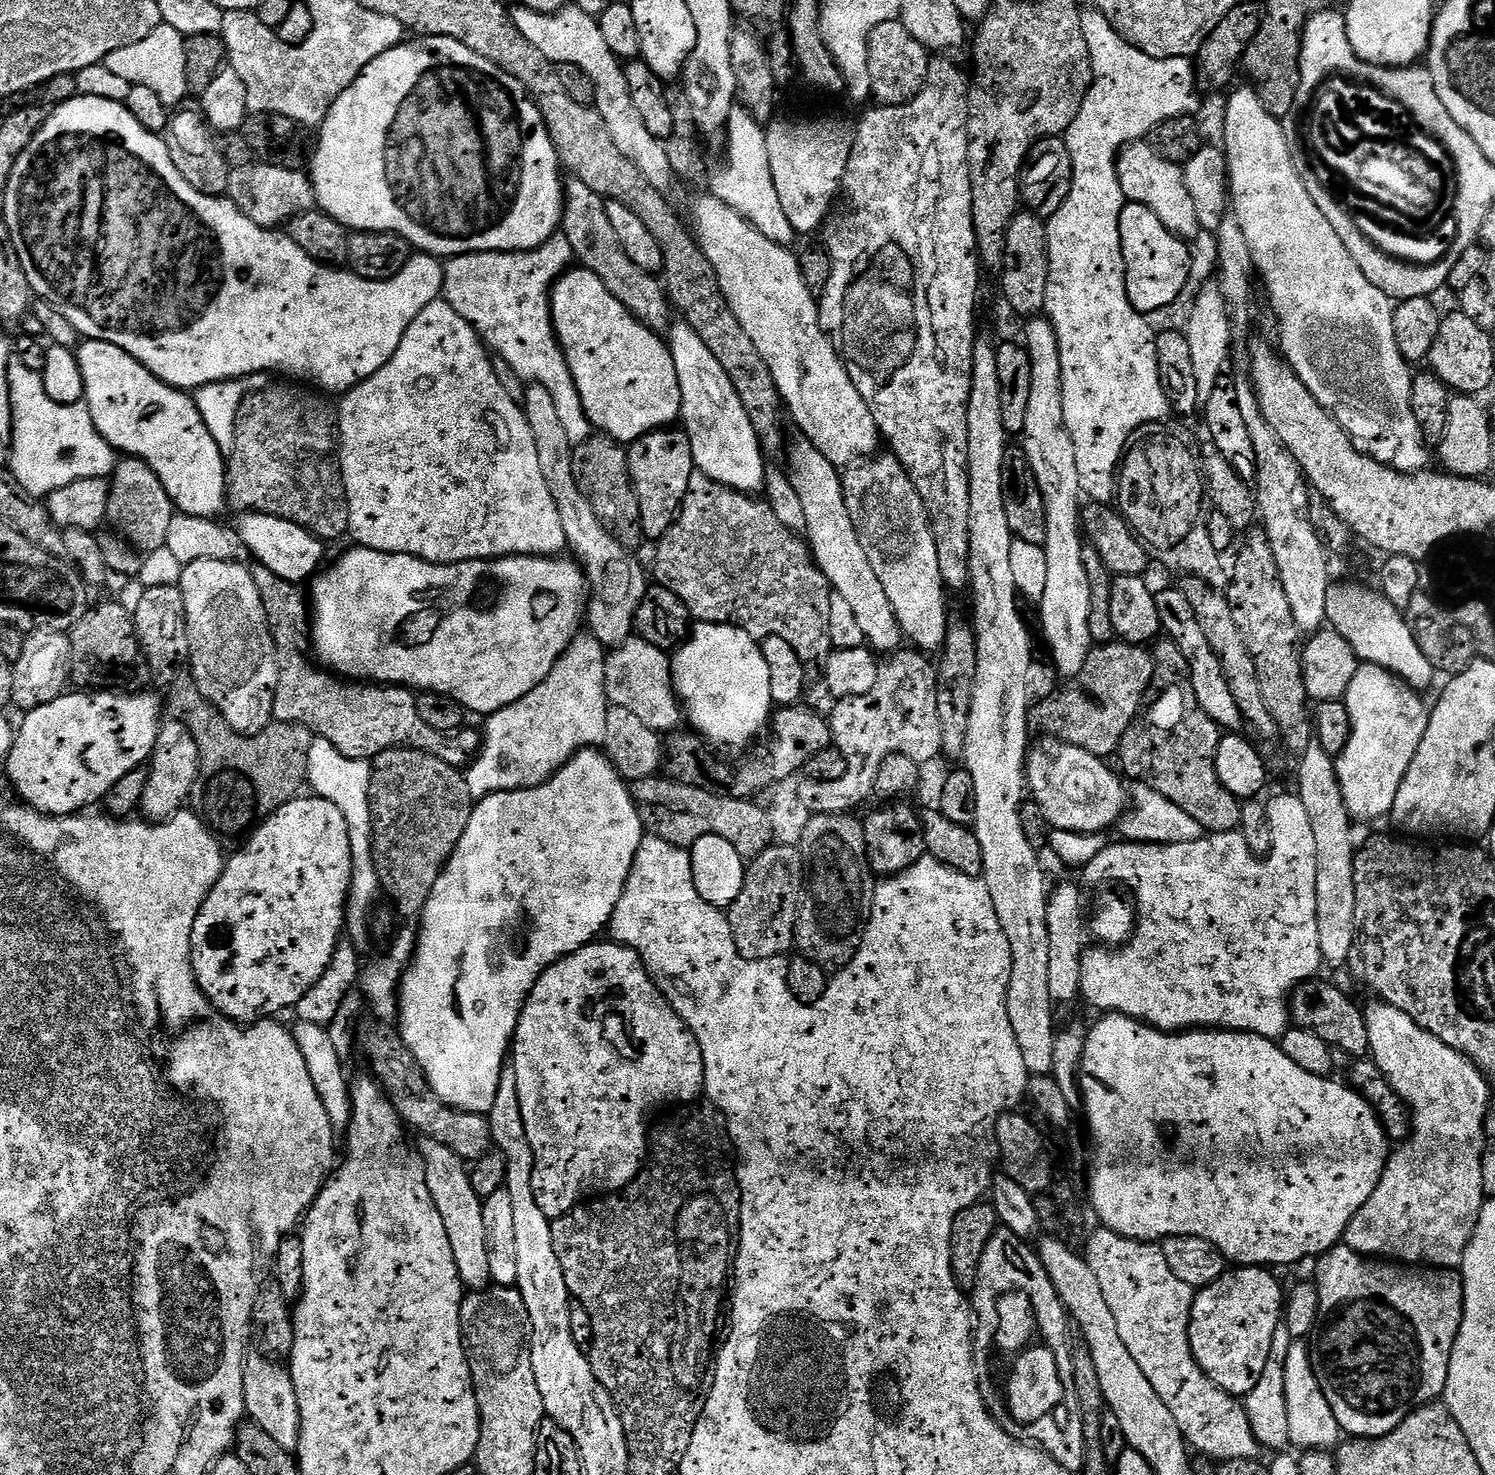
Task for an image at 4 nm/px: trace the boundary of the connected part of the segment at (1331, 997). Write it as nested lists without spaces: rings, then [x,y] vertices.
[[[1313,978],[1292,989],[1290,1020],[1295,1027],[1318,1034],[1318,1038],[1322,1038],[1322,1042],[1332,1048],[1346,1050],[1348,1056],[1364,1058],[1369,1055],[1366,1022],[1361,1007],[1357,1007],[1342,989],[1332,984],[1323,984],[1320,978]]]

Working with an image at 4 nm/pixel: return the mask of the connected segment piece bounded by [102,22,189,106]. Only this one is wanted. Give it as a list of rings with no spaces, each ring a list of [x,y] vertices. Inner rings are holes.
[[[161,22],[150,35],[142,38],[142,42],[134,42],[134,46],[122,46],[122,50],[114,50],[114,54],[107,56],[102,65],[110,70],[110,74],[118,74],[118,78],[124,78],[130,86],[144,86],[146,90],[152,90],[158,98],[162,98],[164,104],[175,106],[183,96],[189,95],[185,39],[181,32]]]

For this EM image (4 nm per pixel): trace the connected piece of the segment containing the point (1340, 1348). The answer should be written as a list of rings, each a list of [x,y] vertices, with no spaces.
[[[1343,1246],[1323,1253],[1315,1264],[1318,1331],[1310,1355],[1318,1386],[1349,1437],[1390,1434],[1415,1408],[1439,1401],[1444,1395],[1450,1354],[1464,1313],[1464,1285],[1452,1270],[1381,1262]]]

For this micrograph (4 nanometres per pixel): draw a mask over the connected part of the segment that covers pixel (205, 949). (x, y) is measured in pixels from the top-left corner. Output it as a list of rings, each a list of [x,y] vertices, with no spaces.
[[[304,794],[295,800],[286,802],[276,812],[271,812],[247,837],[247,840],[248,845],[241,852],[227,857],[224,872],[210,890],[204,905],[200,907],[200,913],[196,916],[192,931],[192,973],[196,975],[196,985],[203,990],[204,997],[216,1007],[217,1012],[221,1012],[228,1019],[237,1022],[255,1022],[261,1018],[276,1018],[279,1017],[279,1012],[284,1012],[287,1008],[288,1011],[295,1009],[296,1003],[315,986],[318,978],[322,978],[322,974],[326,974],[326,966],[330,966],[330,958],[346,928],[348,887],[352,881],[352,855],[350,854],[350,838],[346,830],[346,820],[342,818],[342,812],[338,810],[338,806],[334,806],[334,802],[324,800],[321,796]]]

